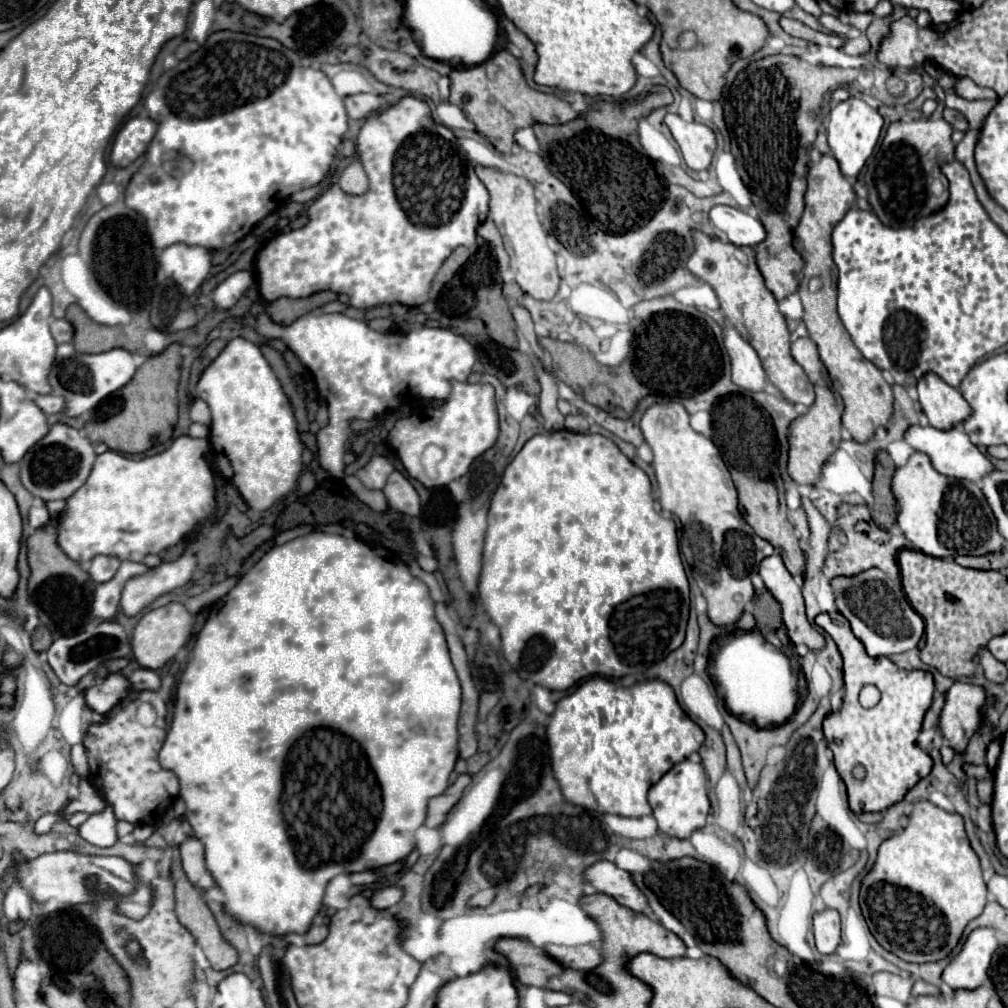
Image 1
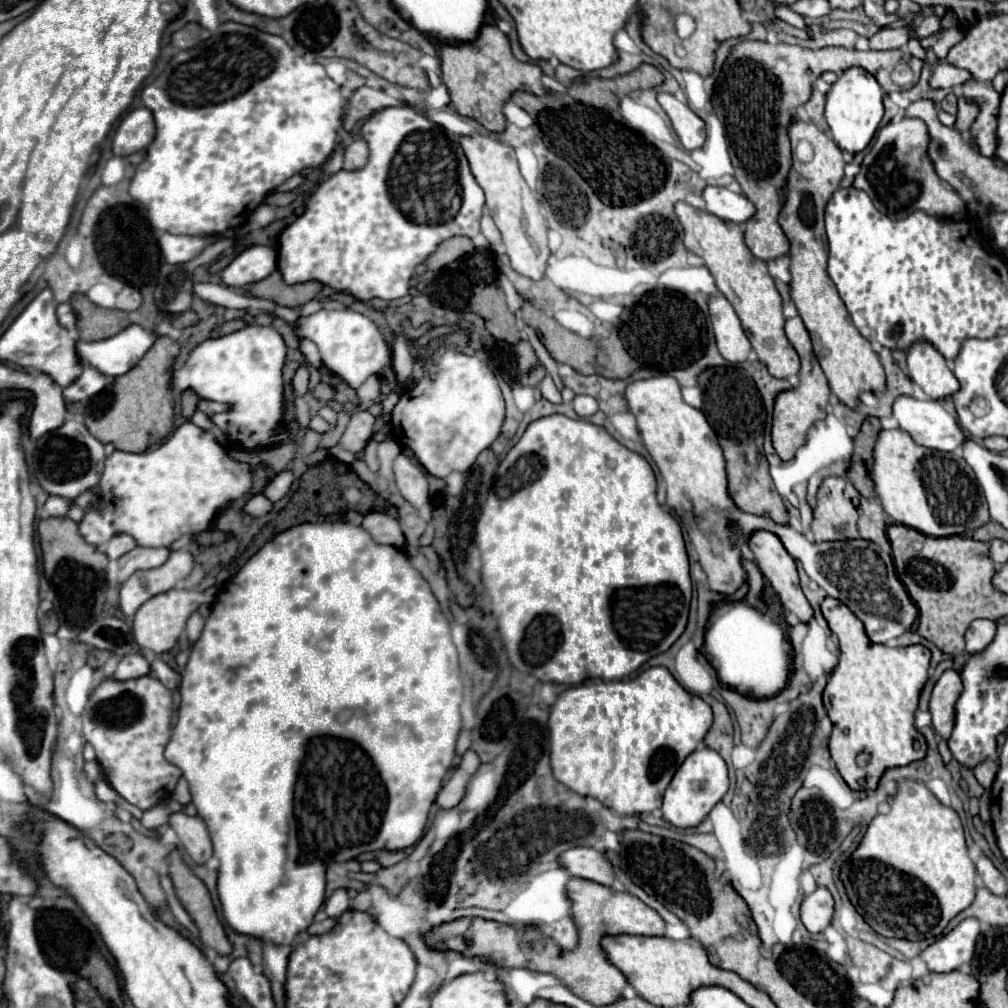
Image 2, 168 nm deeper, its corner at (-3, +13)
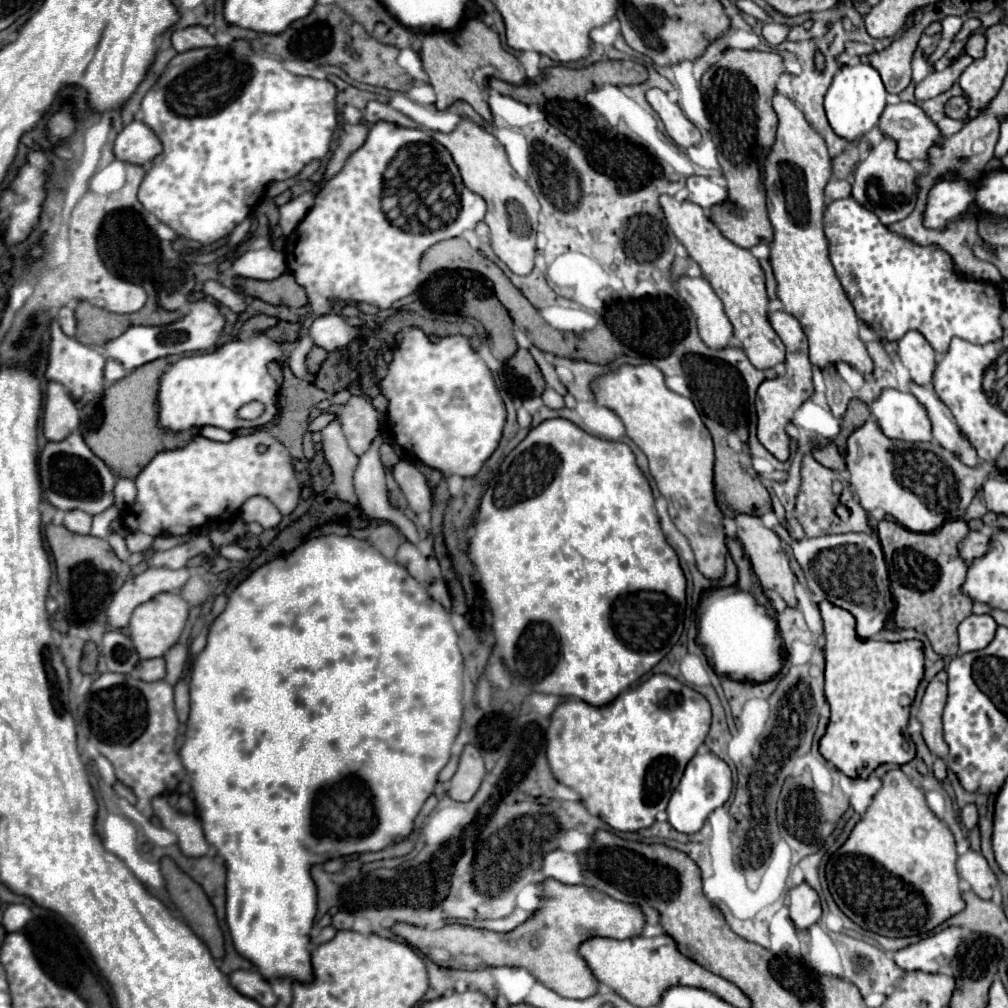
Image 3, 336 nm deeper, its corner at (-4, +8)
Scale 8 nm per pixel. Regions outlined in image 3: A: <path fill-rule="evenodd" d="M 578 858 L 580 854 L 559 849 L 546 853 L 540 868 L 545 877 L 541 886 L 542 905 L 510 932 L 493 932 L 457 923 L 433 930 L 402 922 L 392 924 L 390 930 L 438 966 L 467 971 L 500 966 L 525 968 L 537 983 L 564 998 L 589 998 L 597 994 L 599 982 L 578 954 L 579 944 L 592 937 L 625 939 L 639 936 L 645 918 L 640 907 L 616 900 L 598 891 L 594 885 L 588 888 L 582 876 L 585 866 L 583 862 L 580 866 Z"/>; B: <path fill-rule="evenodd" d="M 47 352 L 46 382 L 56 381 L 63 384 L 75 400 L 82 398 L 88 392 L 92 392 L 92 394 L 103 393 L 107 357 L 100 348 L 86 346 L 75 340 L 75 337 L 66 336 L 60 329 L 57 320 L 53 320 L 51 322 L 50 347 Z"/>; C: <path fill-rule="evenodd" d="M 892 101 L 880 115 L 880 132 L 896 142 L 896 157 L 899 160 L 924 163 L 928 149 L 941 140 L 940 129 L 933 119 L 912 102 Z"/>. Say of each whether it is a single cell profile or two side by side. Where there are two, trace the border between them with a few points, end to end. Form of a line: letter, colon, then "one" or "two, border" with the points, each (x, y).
A: two, border (545, 878), (552, 877), (563, 883), (570, 884), (584, 883)
B: one
C: one

